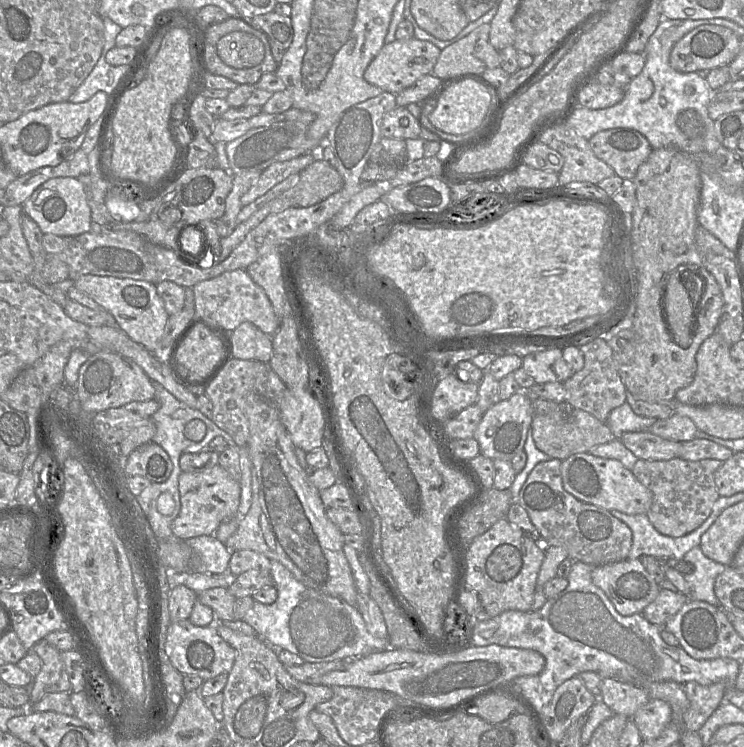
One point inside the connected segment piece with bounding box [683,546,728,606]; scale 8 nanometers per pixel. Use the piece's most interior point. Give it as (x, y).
(701, 580)

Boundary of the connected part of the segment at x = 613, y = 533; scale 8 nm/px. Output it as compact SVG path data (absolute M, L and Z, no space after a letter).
M557 458L539 462L528 475L520 489L517 500L514 500L527 511L531 522L545 540L544 549L548 546L560 546L567 551L571 560L581 561L593 566L627 559L632 546L632 531L629 526L614 517L610 511L583 502L567 492L562 483L561 463L562 460Z

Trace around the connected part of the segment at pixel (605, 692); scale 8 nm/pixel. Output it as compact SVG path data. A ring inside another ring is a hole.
M610 677L602 678L601 696L597 697L597 700L603 701L615 714L625 715L628 719L649 699L642 688Z

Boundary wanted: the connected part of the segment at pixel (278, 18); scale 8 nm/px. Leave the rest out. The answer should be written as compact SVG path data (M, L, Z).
M272 11L245 20L248 20L252 26L266 33L277 46L284 50L290 47L294 37L291 17Z

